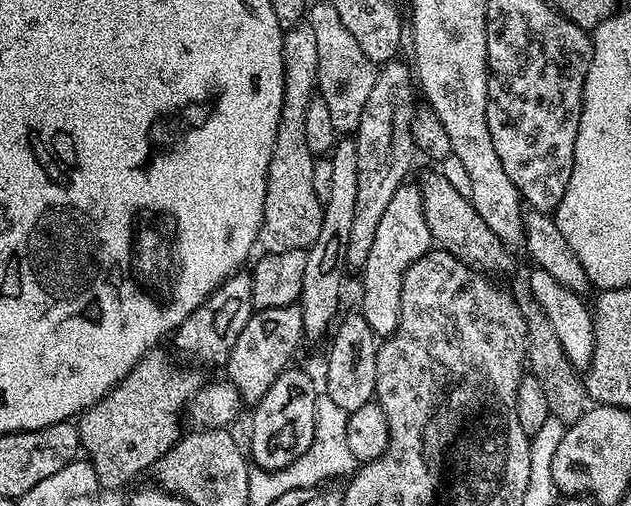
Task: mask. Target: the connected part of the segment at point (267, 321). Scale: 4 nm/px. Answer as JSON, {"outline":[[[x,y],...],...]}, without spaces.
{"outline":[[[299,303],[259,309],[255,316],[249,319],[225,366],[225,372],[228,373],[226,376],[239,390],[239,396],[244,402],[258,403],[269,391],[270,385],[294,362],[291,360],[303,341],[303,329],[305,330],[305,318],[302,304]]]}

